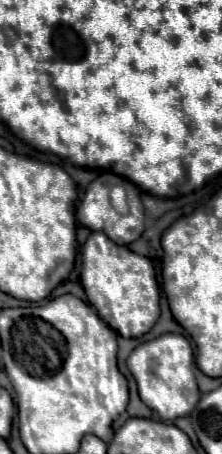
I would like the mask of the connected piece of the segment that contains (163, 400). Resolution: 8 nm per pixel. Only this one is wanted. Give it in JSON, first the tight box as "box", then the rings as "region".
{"box":[127,333,201,421],"region":[[[165,333],[153,341],[147,341],[129,355],[127,367],[131,369],[131,373],[137,381],[141,401],[149,409],[159,413],[161,419],[171,421],[177,417],[185,417],[195,409],[201,393],[195,383],[193,347],[187,341],[187,337],[175,335],[175,333]]]}

